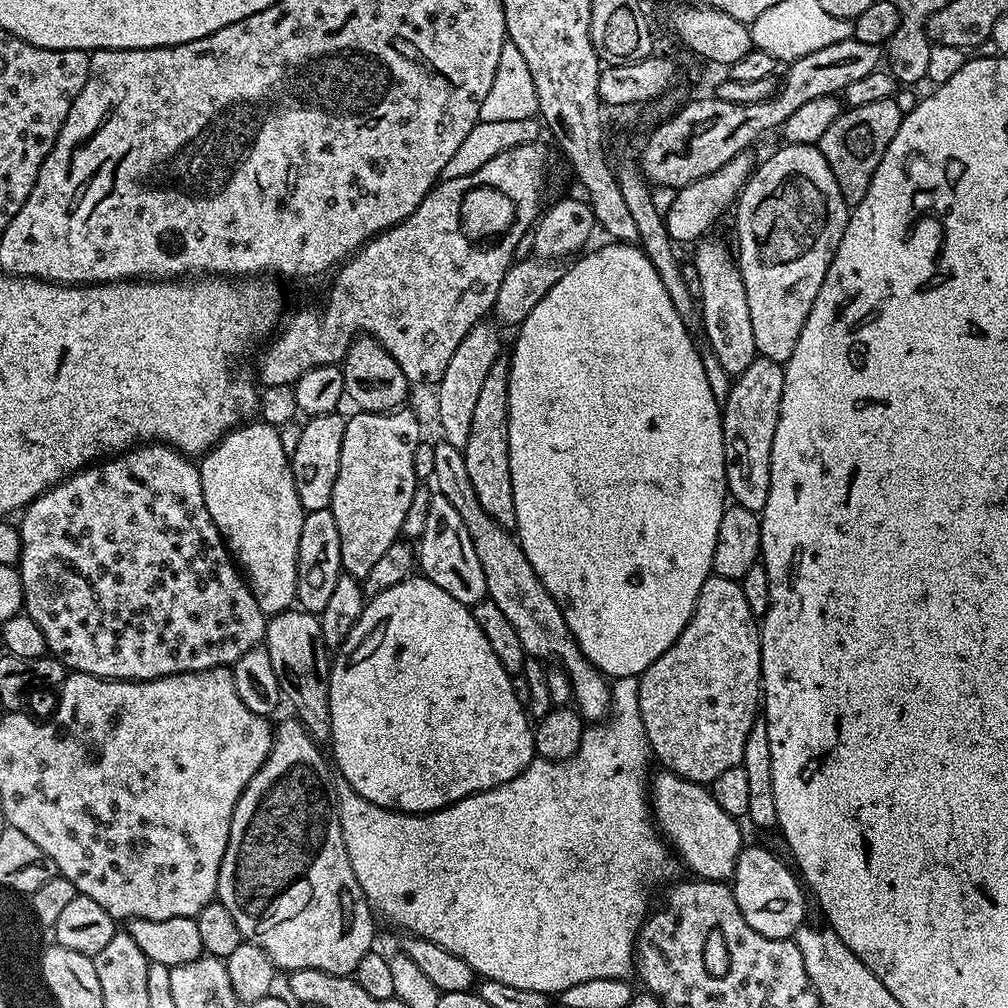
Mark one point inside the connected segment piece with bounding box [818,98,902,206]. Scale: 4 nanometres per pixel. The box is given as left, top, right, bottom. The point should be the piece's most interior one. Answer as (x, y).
(853, 147)

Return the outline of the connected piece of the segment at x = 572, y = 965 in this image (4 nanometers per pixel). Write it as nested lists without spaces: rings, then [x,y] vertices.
[[[619,677],[611,685],[610,718],[585,727],[582,742],[570,758],[563,761],[533,759],[527,770],[518,774],[518,778],[494,786],[484,793],[476,792],[472,796],[449,804],[446,808],[439,808],[437,812],[413,815],[411,812],[397,812],[395,808],[383,808],[370,802],[358,792],[349,791],[349,786],[343,778],[337,779],[334,784],[334,795],[338,801],[340,825],[350,866],[354,866],[358,886],[362,886],[364,896],[373,909],[377,913],[385,912],[390,919],[397,920],[404,928],[409,928],[407,930],[409,933],[425,940],[433,940],[435,944],[450,950],[458,958],[470,962],[477,977],[506,983],[507,986],[559,994],[576,983],[590,982],[591,979],[619,980],[631,977],[630,974],[633,975],[634,972],[636,937],[639,936],[640,928],[650,912],[648,887],[652,884],[651,876],[656,880],[662,879],[671,870],[673,860],[669,845],[654,827],[654,813],[648,805],[650,800],[648,763],[653,763],[654,753],[648,745],[648,735],[644,731],[642,714],[638,706],[639,689],[640,681],[637,677]]]

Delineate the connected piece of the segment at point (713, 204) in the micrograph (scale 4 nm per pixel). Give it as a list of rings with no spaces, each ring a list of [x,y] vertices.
[[[751,151],[740,152],[734,158],[730,158],[730,162],[726,162],[726,166],[714,170],[714,174],[706,174],[675,193],[672,207],[664,213],[667,232],[675,243],[699,241],[722,212],[727,207],[729,209],[735,205],[741,188],[754,171],[752,155]]]

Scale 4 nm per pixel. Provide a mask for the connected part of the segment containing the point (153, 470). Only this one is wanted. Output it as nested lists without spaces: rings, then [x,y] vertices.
[[[144,442],[103,462],[81,468],[47,492],[40,493],[23,509],[21,516],[24,517],[18,520],[22,542],[18,571],[24,587],[24,608],[27,616],[38,624],[45,635],[47,651],[58,657],[65,669],[101,676],[103,680],[157,680],[163,676],[174,676],[178,672],[201,672],[207,668],[231,666],[238,658],[242,658],[242,654],[263,641],[265,614],[258,606],[241,569],[234,563],[224,537],[206,510],[199,467],[183,452],[176,451],[167,443]]]

